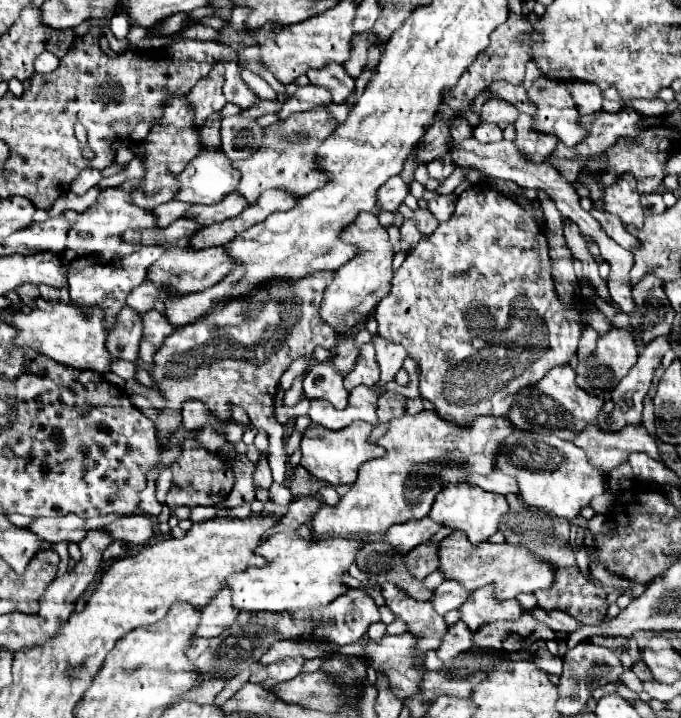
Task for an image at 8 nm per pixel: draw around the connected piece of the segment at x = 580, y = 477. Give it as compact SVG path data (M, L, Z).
M548 436L550 438L550 444L552 448L560 450L560 466L556 470L526 470L526 468L516 468L516 466L510 466L510 470L502 470L510 476L516 478L518 482L518 498L526 504L526 506L532 506L532 508L538 508L538 510L544 510L548 514L554 514L554 516L560 516L560 518L566 518L566 520L572 520L574 516L578 516L580 508L588 506L588 502L598 496L598 494L604 494L604 474L594 468L586 454L572 446L570 442L562 442L554 436Z

